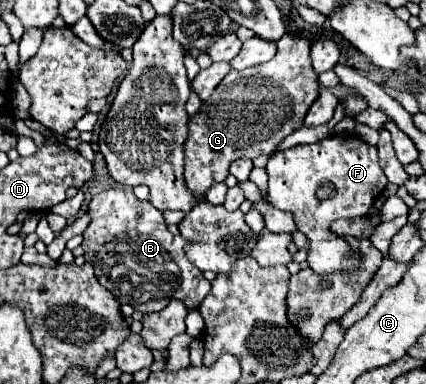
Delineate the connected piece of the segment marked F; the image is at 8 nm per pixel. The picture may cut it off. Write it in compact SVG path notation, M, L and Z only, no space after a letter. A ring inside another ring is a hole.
M356 134L328 136L316 144L278 150L276 154L270 156L266 172L268 172L268 202L274 208L292 212L296 228L310 240L306 258L308 266L318 274L332 274L338 270L352 272L352 268L358 266L360 256L346 258L346 254L350 252L350 244L334 236L330 224L338 218L366 216L372 202L386 188L388 180L378 164L376 146L360 140ZM324 184L332 186L332 194L320 200L316 192Z

